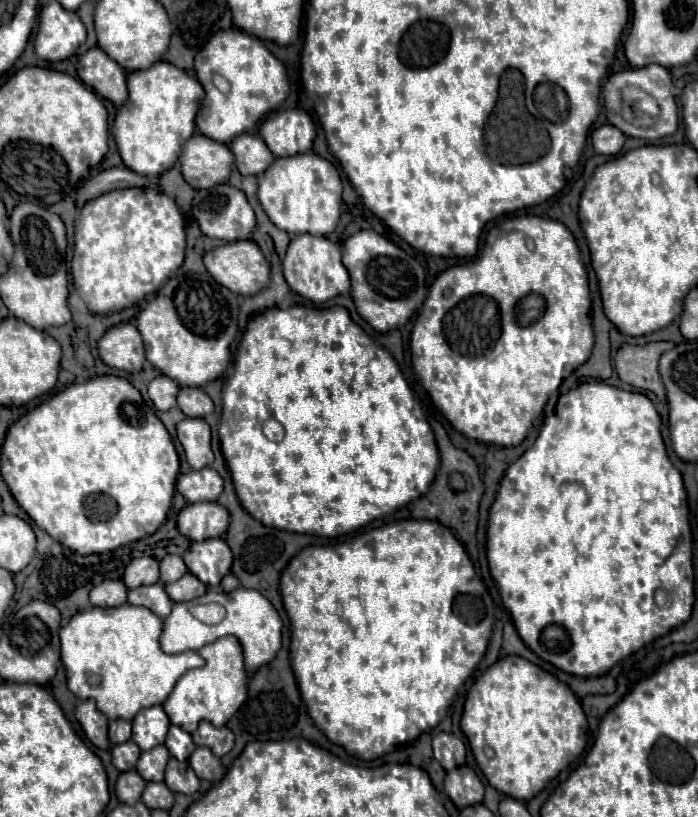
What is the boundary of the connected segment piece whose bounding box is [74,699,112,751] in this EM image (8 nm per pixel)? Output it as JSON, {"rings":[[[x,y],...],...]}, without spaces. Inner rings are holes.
{"rings":[[[82,701],[76,705],[76,719],[80,721],[86,737],[90,739],[90,743],[98,749],[104,749],[108,751],[112,745],[110,745],[110,739],[108,739],[108,719],[104,713],[100,713],[94,705],[94,701]]]}

